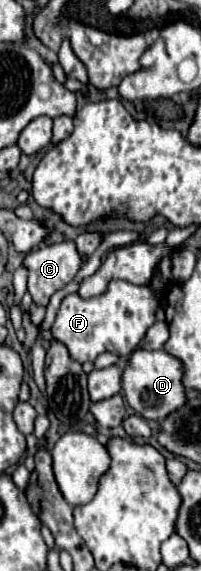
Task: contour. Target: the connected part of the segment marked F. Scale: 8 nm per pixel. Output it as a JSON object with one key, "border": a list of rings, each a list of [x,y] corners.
{"border":[[[125,280],[111,282],[111,290],[95,298],[83,300],[77,294],[69,294],[63,298],[57,310],[57,320],[51,328],[51,336],[55,342],[63,342],[63,346],[67,346],[71,360],[81,364],[93,362],[103,352],[113,352],[119,358],[129,356],[139,346],[145,332],[153,326],[161,294],[163,290],[135,286]]]}

